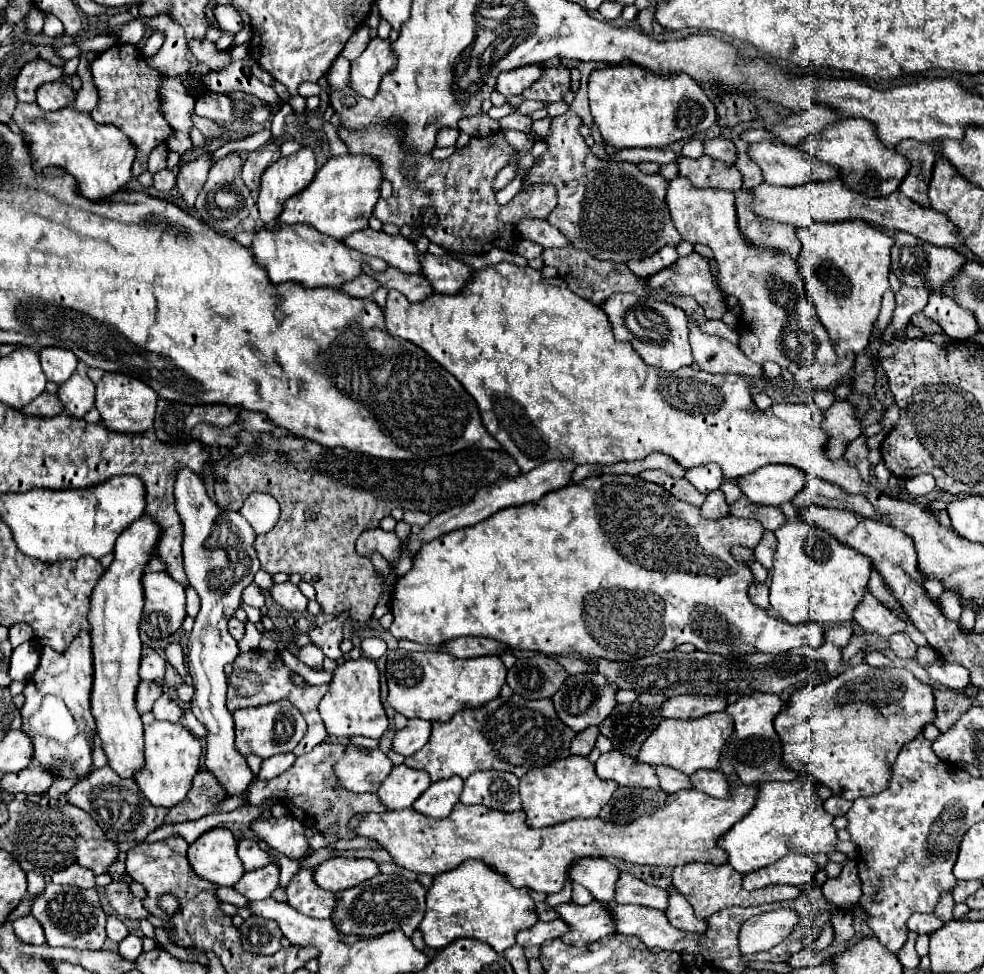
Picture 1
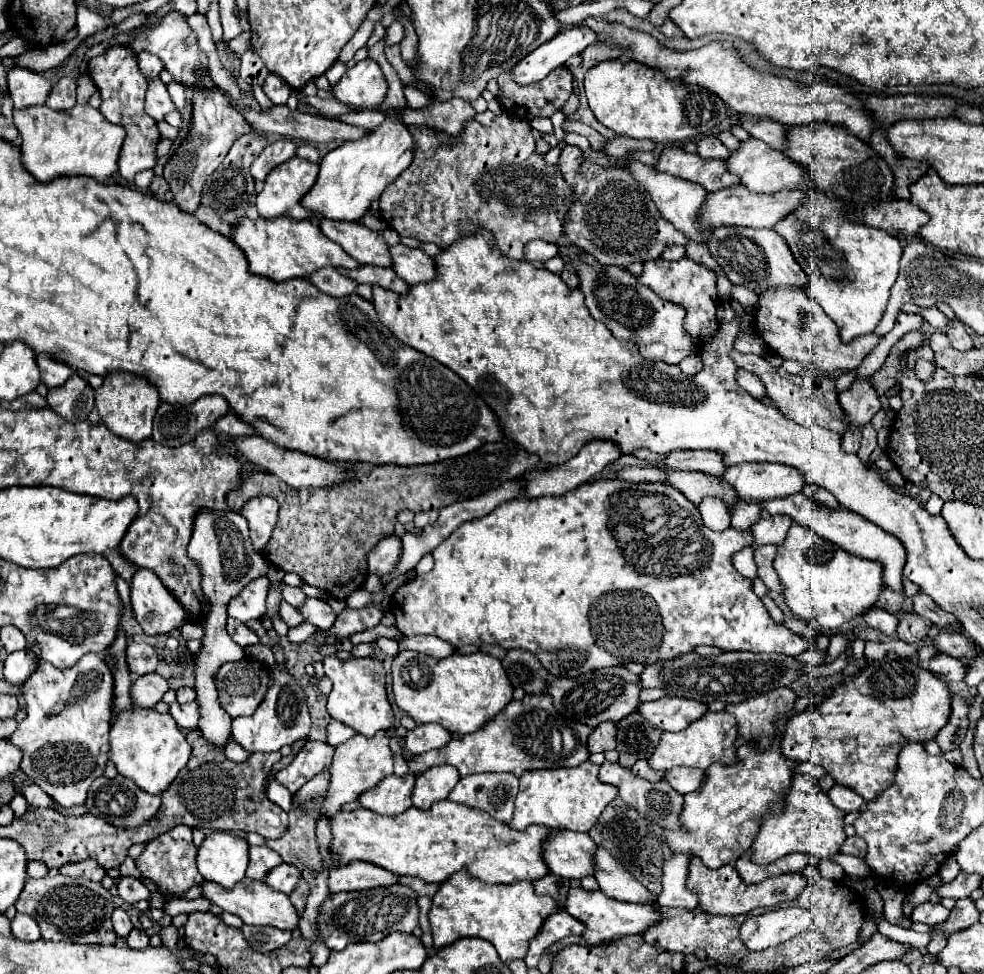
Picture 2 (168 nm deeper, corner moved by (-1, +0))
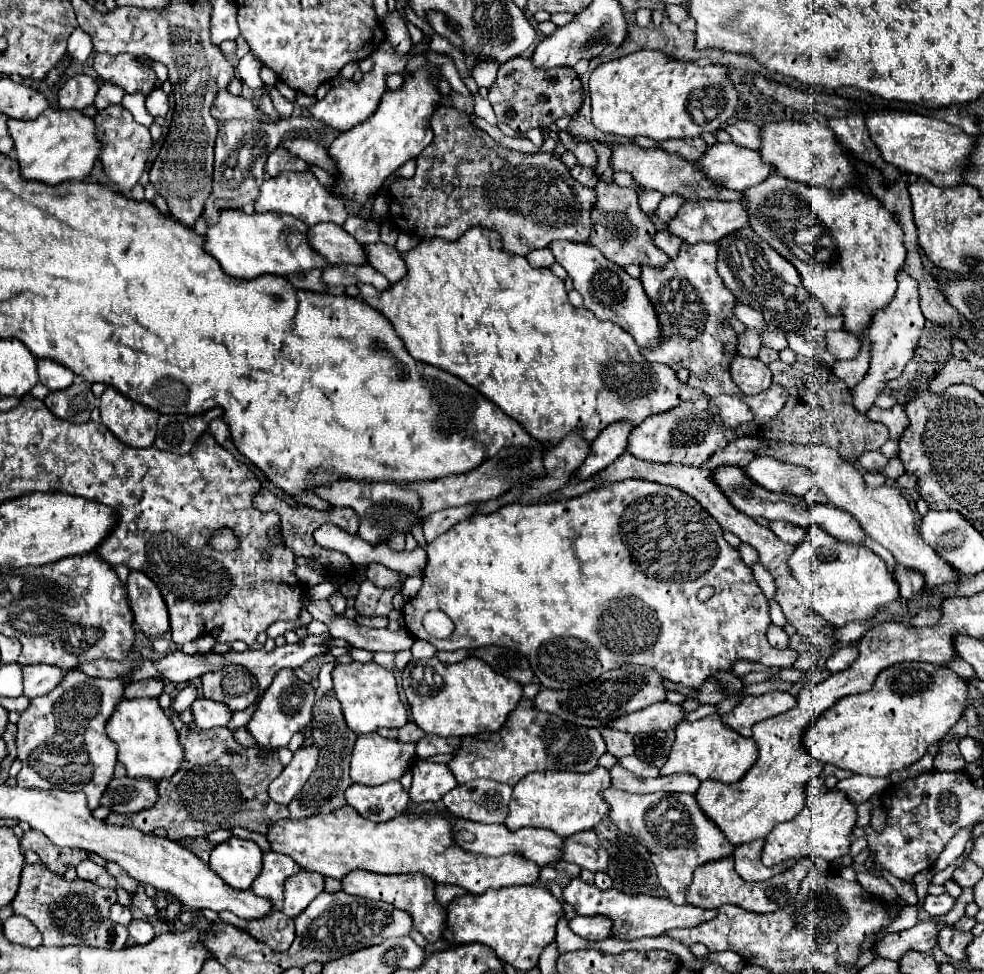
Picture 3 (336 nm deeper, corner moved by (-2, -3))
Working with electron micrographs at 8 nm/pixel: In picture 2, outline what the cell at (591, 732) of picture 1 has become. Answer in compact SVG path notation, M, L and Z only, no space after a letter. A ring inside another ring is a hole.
M602 722L594 728L588 740L590 752L608 752L616 748L616 724L614 722Z

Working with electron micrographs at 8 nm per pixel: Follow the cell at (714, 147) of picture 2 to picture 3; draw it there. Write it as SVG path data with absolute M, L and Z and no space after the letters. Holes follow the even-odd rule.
M699 137L697 139L669 139L669 141L663 141L659 147L669 153L677 153L685 157L687 161L701 159L701 155L709 149L709 145Z

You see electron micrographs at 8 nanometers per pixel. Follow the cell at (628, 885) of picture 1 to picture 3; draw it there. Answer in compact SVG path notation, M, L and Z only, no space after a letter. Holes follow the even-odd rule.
M581 831L581 833L575 833L571 837L565 839L565 845L563 845L563 859L569 861L569 863L577 863L581 869L589 869L591 873L607 873L607 853L603 849L603 845L599 843L595 831Z

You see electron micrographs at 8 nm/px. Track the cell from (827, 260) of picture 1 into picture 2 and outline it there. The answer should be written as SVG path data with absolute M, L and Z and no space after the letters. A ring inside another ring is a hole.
M804 188L804 192L808 198L792 214L778 220L774 230L786 240L806 272L806 292L838 324L842 342L872 334L884 316L890 288L898 278L902 246L886 230L850 222L844 200L830 198L814 188Z

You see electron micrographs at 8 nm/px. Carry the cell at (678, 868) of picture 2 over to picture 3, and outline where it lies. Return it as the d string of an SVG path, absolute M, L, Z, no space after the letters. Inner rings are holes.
M607 787L601 797L609 803L609 813L615 825L623 833L631 833L633 837L641 837L645 847L651 853L651 861L657 869L657 877L661 887L669 893L669 899L675 905L685 905L685 891L691 883L693 871L713 859L721 859L733 853L725 835L711 825L711 821L699 809L695 795L677 795L677 793L653 793L653 795L637 795L627 793L623 789Z

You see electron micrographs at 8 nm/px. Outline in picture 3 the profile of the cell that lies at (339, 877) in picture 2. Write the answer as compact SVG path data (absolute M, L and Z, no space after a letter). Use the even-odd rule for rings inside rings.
M351 871L341 879L341 891L345 893L359 895L371 901L393 903L397 909L409 911L413 915L413 929L417 929L427 939L427 943L435 943L441 939L445 917L445 909L435 901L433 887L435 883L423 875L379 875L371 871Z

